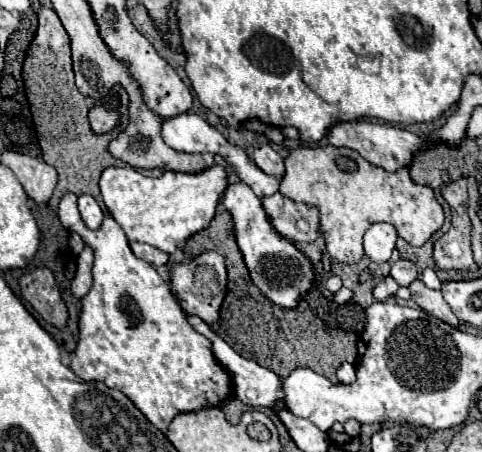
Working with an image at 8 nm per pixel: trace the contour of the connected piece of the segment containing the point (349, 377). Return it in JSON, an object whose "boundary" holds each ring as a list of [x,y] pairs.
{"boundary":[[[344,363],[338,369],[338,379],[340,379],[340,383],[354,383],[356,381],[356,367],[352,363]]]}

